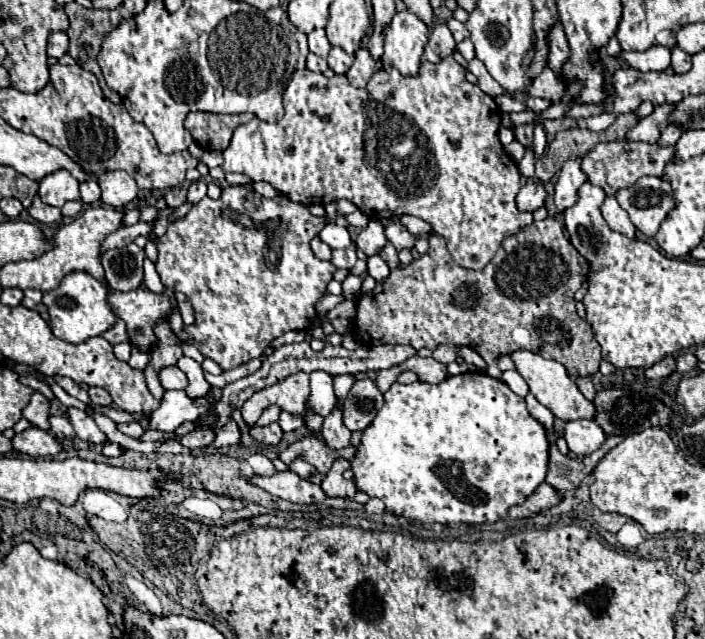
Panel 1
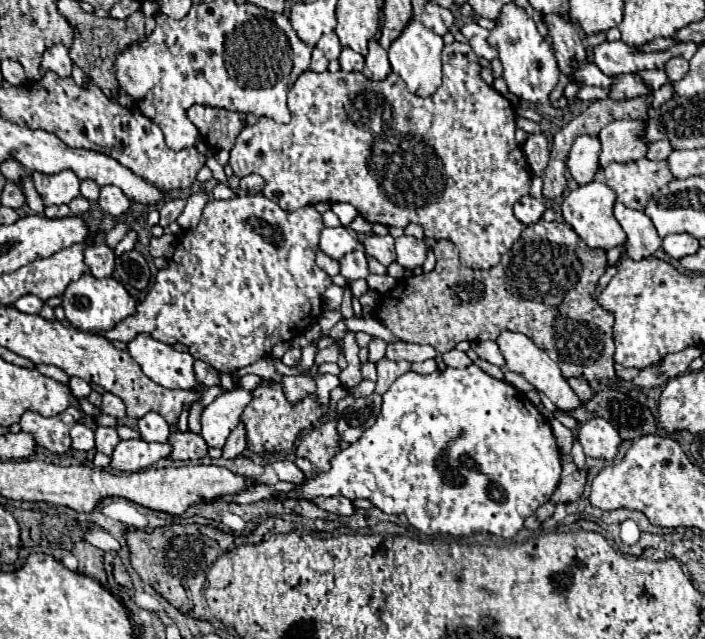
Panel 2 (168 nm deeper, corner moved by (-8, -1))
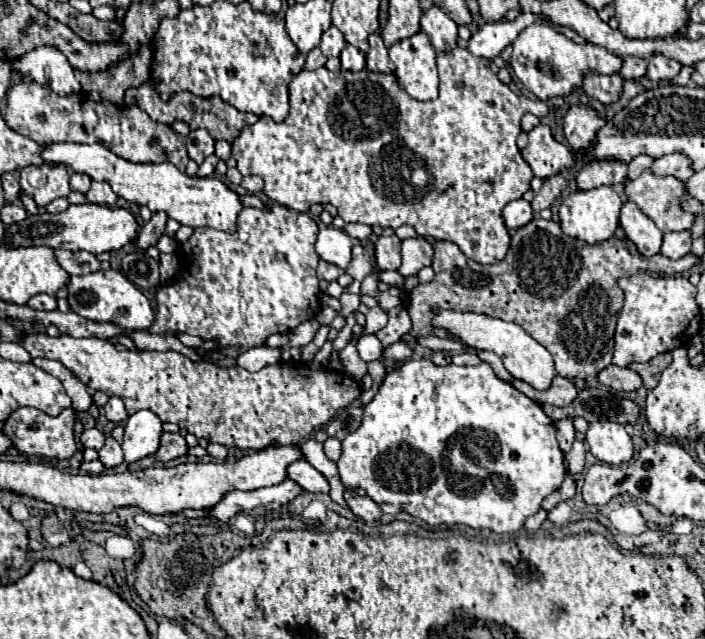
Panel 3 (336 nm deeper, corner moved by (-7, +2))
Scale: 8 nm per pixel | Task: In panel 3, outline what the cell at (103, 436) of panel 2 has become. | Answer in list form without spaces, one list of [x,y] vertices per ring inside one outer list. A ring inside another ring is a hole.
[[[107,435],[105,447],[99,451],[99,461],[105,465],[105,469],[111,469],[111,467],[117,467],[123,463],[121,445],[111,435]]]

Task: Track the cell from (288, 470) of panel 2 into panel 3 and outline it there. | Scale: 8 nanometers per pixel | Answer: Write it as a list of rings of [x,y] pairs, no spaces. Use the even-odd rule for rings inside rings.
[[[295,461],[289,465],[289,477],[311,493],[329,493],[329,481],[307,461]]]

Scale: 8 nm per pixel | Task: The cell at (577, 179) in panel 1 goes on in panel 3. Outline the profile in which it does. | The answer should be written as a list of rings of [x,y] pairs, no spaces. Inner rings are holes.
[[[583,103],[571,105],[565,115],[565,139],[575,151],[585,151],[591,145],[597,129],[603,125],[605,119],[593,107]]]

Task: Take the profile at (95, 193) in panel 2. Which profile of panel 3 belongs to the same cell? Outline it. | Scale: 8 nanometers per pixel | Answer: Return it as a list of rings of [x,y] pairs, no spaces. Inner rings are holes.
[[[71,173],[71,181],[69,181],[71,189],[73,191],[79,191],[79,193],[87,193],[89,191],[89,185],[91,185],[91,177],[83,175],[83,173]]]

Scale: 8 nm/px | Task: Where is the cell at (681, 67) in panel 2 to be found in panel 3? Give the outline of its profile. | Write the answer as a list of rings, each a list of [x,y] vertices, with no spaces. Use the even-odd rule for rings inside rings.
[[[655,55],[649,59],[647,65],[647,79],[651,81],[671,81],[681,69],[681,63],[677,63],[675,59],[663,57],[663,55]]]

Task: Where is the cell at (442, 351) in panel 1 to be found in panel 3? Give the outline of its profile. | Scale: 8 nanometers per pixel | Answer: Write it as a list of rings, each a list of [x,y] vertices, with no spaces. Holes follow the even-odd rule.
[[[465,351],[465,353],[459,353],[459,355],[453,355],[453,363],[455,365],[479,365],[481,359],[473,351]]]

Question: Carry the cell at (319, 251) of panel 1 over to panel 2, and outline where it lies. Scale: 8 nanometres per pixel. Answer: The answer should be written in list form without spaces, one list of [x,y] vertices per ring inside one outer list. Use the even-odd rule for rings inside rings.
[[[318,252],[318,256],[316,256],[316,264],[318,264],[326,274],[330,274],[330,276],[336,276],[336,274],[340,272],[340,264],[338,264],[338,260],[332,260],[330,256],[324,256],[324,252]]]

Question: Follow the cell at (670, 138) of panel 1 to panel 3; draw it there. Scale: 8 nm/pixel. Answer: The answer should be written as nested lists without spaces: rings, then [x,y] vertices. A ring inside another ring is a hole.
[[[639,155],[639,157],[635,157],[635,159],[627,165],[627,179],[639,177],[639,173],[641,173],[643,169],[649,169],[651,163],[653,163],[653,157],[649,157],[649,155]]]

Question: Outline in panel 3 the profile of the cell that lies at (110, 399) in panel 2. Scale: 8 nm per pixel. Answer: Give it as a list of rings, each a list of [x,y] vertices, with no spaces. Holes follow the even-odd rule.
[[[111,397],[103,409],[105,409],[105,417],[113,423],[123,423],[129,417],[127,409],[119,397]]]

